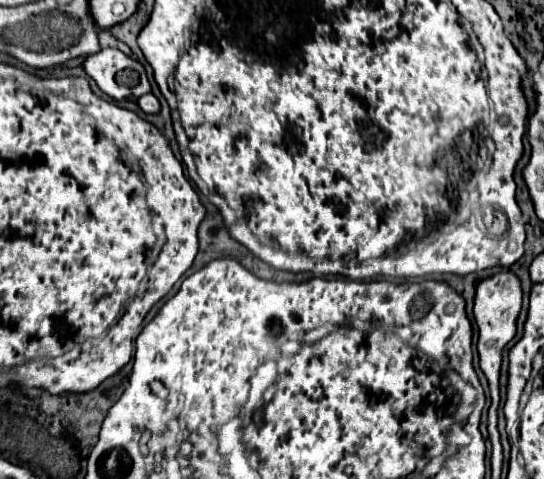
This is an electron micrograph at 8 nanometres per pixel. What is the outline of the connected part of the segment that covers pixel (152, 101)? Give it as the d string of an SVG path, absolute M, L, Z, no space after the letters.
M144 94L138 98L138 106L146 112L146 114L156 114L160 110L160 104L156 100L154 94Z

